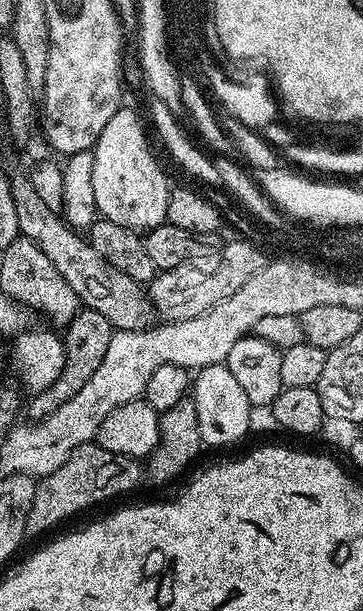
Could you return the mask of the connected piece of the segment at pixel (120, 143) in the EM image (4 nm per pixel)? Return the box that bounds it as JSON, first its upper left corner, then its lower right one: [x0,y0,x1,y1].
[92,105,172,233]

